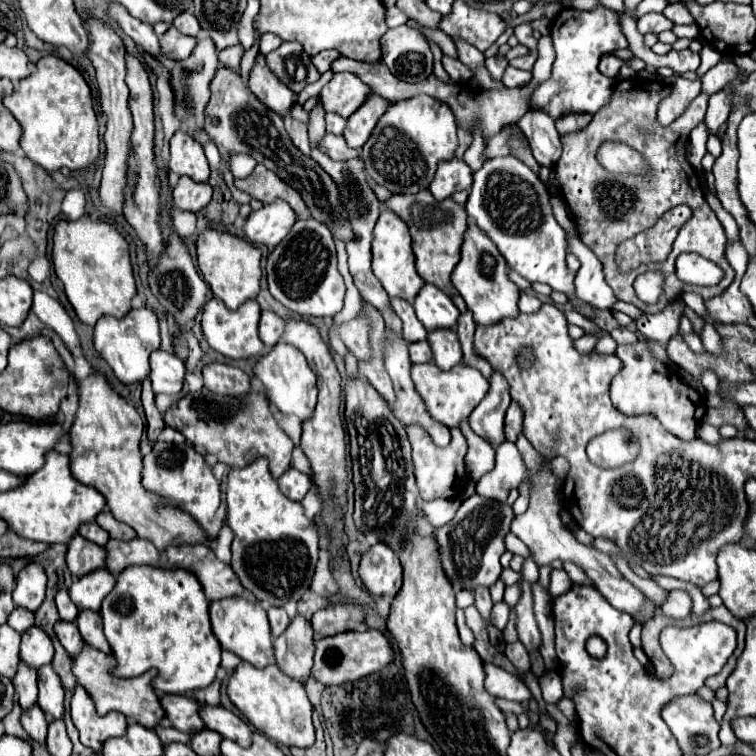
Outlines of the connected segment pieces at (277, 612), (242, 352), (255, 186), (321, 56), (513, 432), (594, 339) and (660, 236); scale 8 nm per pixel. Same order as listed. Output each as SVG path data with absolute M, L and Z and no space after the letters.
M270 607L268 619L270 619L270 627L272 627L272 637L278 637L280 633L284 633L284 629L290 623L290 619L282 607Z
M214 297L204 305L202 311L202 331L206 335L206 341L210 343L212 349L232 359L248 359L264 353L264 343L258 337L258 321L260 321L260 305L254 299L246 301L242 307L232 311L220 299Z
M260 163L248 177L236 179L234 183L238 189L246 191L248 195L252 195L254 199L258 199L262 203L272 203L274 199L286 199L298 215L302 215L306 211L306 204L298 195L298 191L294 191L294 187L282 183L282 179L278 179L278 175L274 175L272 171L266 171L266 167L262 167Z
M322 51L322 53L318 53L318 55L312 57L312 63L318 67L320 73L324 73L324 71L330 69L332 61L336 61L338 57L340 57L340 51Z
M512 403L506 411L506 423L504 423L504 435L508 441L516 441L522 433L522 409L518 403Z
M588 333L588 335L584 335L584 337L580 337L578 341L576 341L576 349L578 351L594 351L594 347L596 347L596 343L598 343L598 339L600 339L600 333L596 335L596 333Z
M678 205L666 211L652 229L636 235L634 239L622 241L616 249L618 271L626 273L640 265L666 261L678 231L689 217L692 217L692 211L686 205Z

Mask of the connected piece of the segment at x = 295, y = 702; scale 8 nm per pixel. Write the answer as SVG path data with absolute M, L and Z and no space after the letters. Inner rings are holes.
M242 661L228 681L228 697L248 717L248 721L268 739L286 747L310 747L314 743L312 705L306 697L304 685L288 675L282 675L278 665L256 669Z

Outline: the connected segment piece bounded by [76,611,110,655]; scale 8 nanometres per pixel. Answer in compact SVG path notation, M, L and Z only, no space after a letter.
M80 611L78 619L76 619L76 625L78 625L84 641L90 647L102 649L104 653L110 655L110 645L106 643L106 635L102 635L102 619L100 619L98 613L94 613L94 611Z

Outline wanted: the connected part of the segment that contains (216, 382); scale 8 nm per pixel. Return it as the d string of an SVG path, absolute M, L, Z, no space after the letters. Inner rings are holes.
M210 363L204 367L202 375L204 375L204 387L208 391L214 391L226 397L240 397L250 393L250 377L238 367Z

